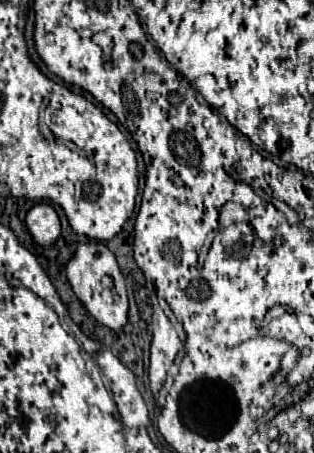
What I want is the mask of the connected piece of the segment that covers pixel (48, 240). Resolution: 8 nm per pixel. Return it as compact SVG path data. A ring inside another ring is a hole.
M38 203L28 211L26 227L34 241L42 247L54 245L56 239L60 237L60 219L56 211L46 203Z

